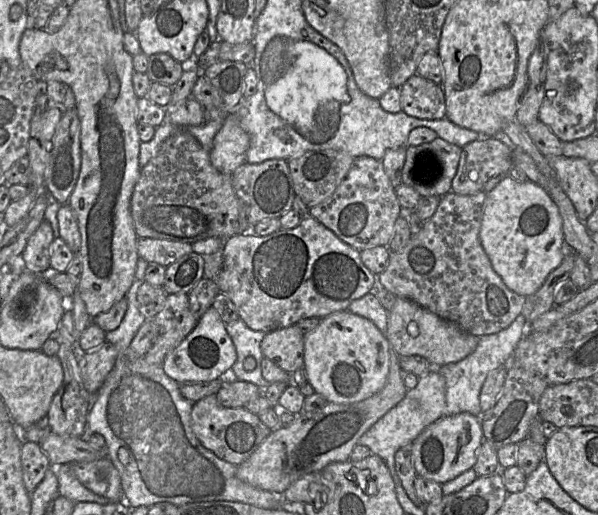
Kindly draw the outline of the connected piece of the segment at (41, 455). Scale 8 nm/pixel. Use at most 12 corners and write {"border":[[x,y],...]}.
{"border":[[23,441],[21,466],[32,493],[50,462],[39,443]]}

